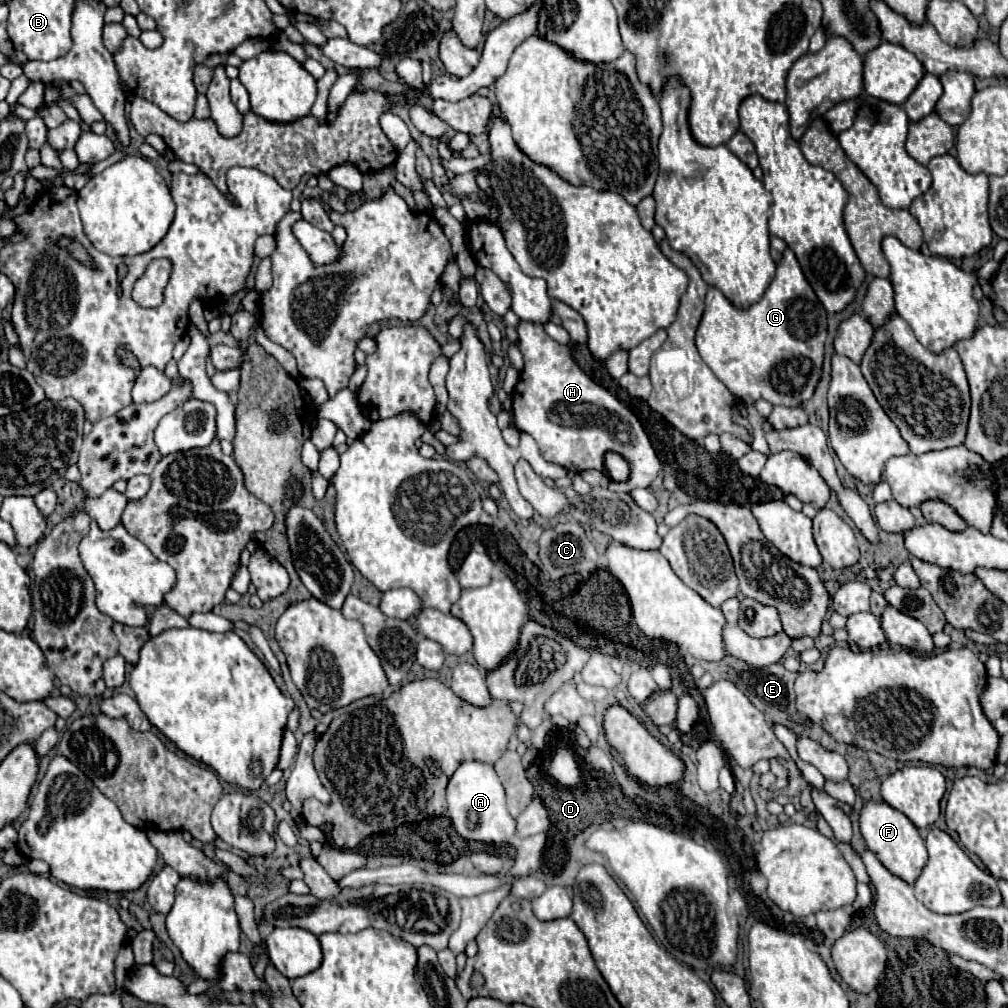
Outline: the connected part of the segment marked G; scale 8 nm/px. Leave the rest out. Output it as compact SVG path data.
M787 247L763 297L747 309L735 307L717 287L709 287L695 345L709 369L745 405L765 399L773 405L803 405L815 391L823 365L827 313Z

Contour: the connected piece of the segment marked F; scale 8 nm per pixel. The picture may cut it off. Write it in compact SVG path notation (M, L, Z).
M869 799L863 803L863 809L859 813L859 831L869 847L869 851L879 855L879 861L897 877L901 877L907 883L913 883L917 875L921 873L923 865L927 863L927 849L923 839L919 837L917 827L897 809L887 805L885 801Z

